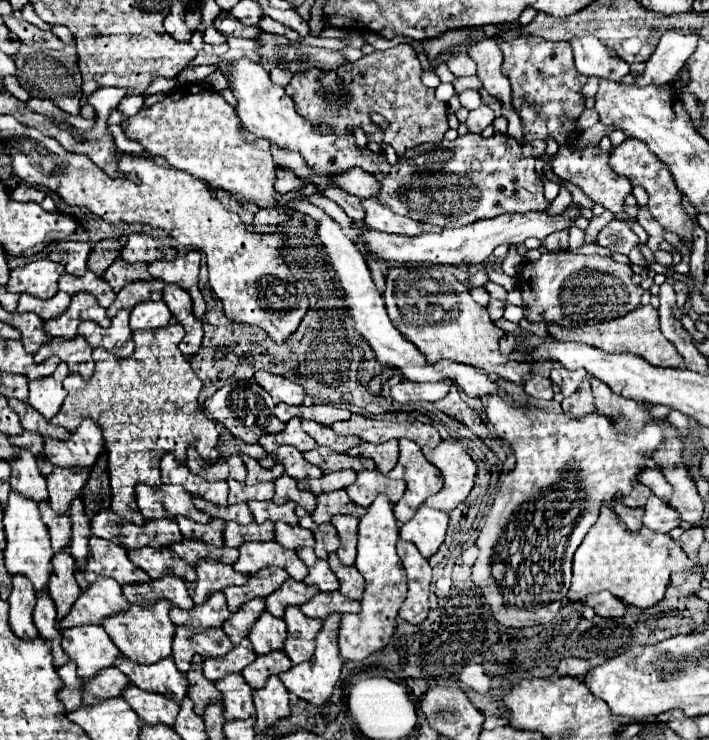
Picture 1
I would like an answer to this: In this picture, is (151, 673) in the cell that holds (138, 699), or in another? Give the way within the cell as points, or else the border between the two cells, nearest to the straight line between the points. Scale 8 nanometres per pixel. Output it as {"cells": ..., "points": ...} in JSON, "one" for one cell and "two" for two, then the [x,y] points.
{"cells":"two","points":[[130,683],[143,690],[158,692],[160,695],[168,696],[168,699],[174,700],[180,705]]}

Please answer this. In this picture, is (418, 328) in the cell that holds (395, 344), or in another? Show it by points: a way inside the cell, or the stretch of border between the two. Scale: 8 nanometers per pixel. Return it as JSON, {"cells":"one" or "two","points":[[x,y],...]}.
{"cells":"two","points":[[385,304],[391,322],[403,333],[407,340],[410,340],[418,348],[421,354],[427,357],[428,363],[436,363],[439,360],[443,360]]}

